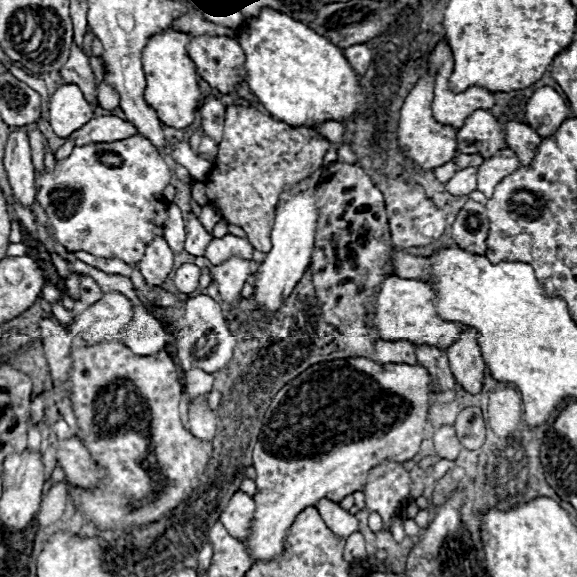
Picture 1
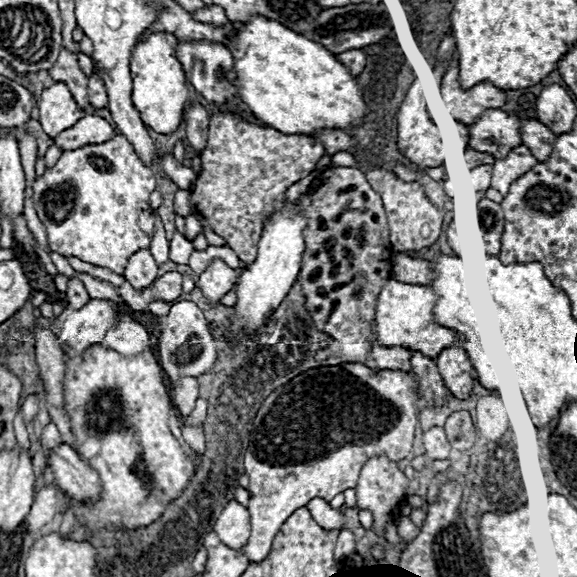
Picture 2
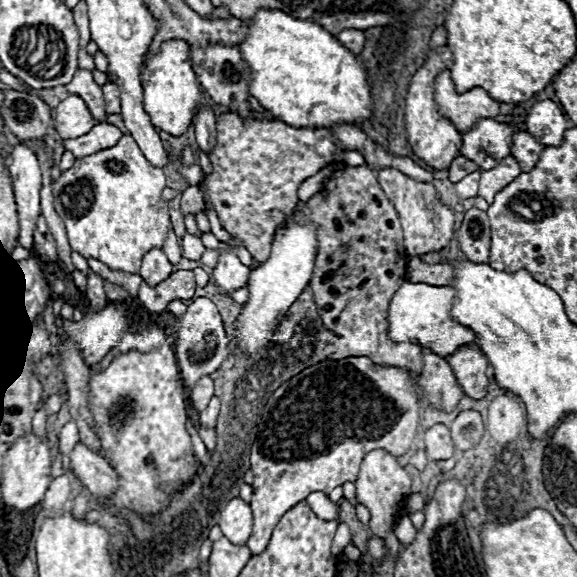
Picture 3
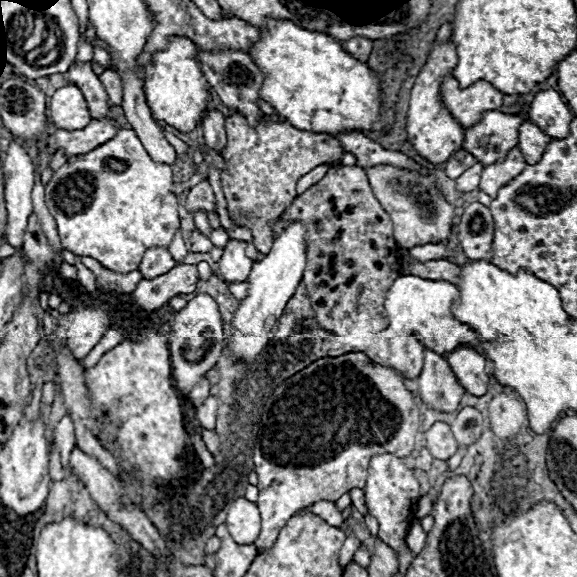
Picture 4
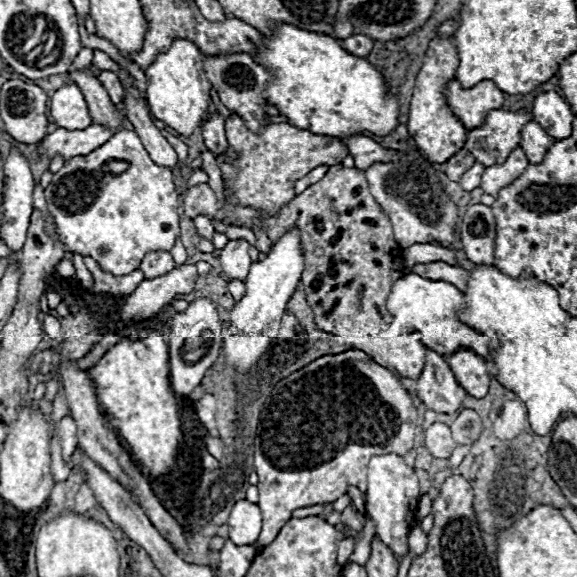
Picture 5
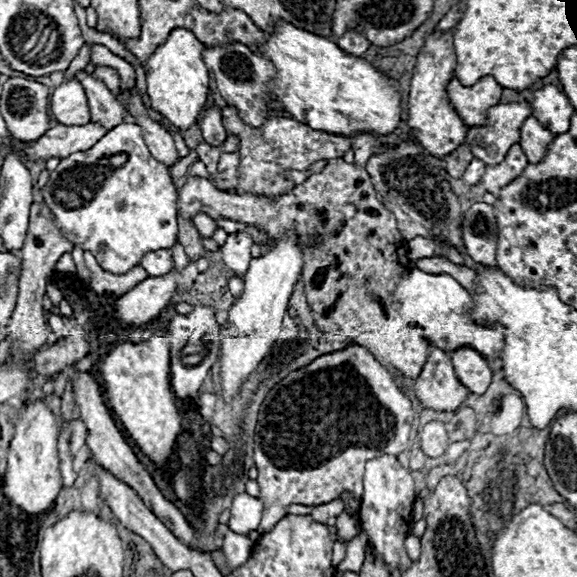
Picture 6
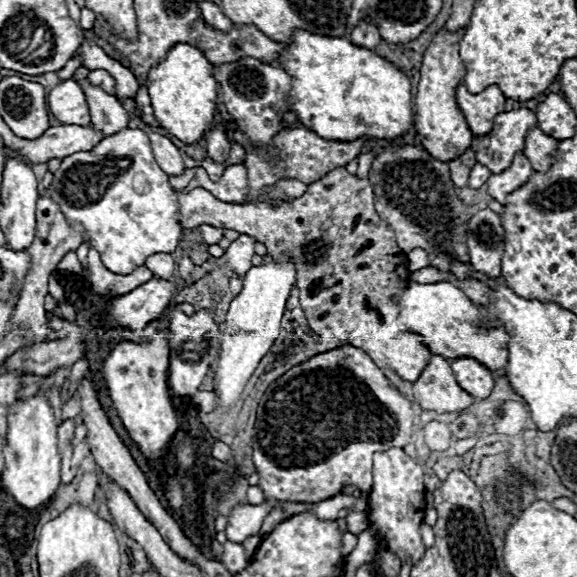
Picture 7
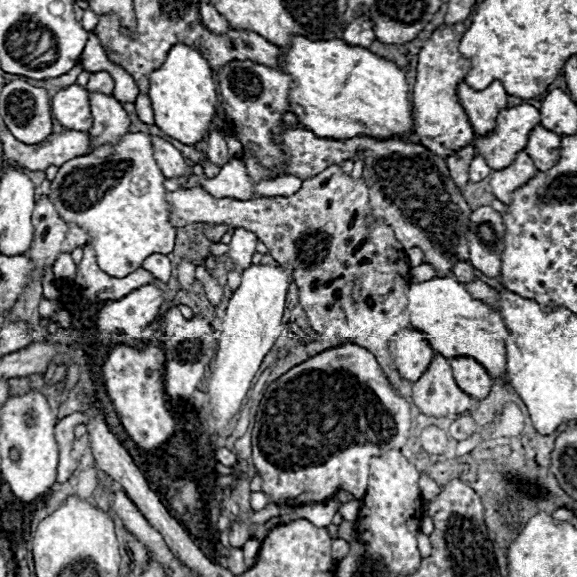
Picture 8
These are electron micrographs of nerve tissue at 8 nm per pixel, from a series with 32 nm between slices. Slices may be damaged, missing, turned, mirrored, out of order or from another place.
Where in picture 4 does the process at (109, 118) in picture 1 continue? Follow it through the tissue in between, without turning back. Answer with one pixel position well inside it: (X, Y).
(81, 140)

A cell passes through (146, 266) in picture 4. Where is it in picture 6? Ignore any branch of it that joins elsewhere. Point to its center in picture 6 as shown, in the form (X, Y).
(156, 263)

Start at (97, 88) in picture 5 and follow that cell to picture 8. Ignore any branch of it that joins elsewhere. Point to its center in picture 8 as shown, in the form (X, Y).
(110, 121)

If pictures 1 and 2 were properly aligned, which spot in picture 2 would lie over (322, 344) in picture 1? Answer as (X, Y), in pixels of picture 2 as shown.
(317, 351)

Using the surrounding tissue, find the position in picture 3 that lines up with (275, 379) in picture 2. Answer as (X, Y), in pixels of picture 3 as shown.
(285, 373)

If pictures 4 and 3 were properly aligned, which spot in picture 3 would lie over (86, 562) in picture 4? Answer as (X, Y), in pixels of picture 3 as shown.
(85, 554)

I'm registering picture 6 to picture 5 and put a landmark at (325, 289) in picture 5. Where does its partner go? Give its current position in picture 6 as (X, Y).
(328, 283)

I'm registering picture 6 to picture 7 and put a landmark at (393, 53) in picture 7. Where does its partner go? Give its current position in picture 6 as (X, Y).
(383, 56)

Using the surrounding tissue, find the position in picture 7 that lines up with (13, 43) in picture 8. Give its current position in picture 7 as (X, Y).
(8, 39)

